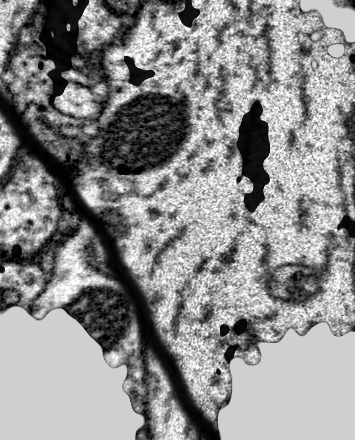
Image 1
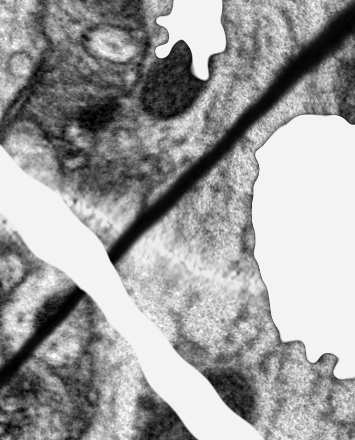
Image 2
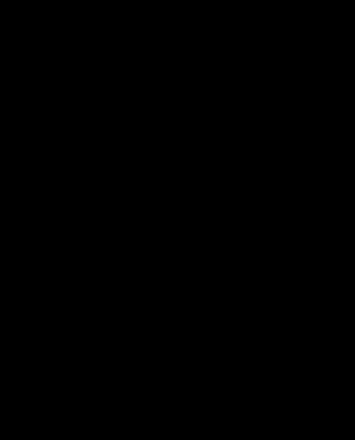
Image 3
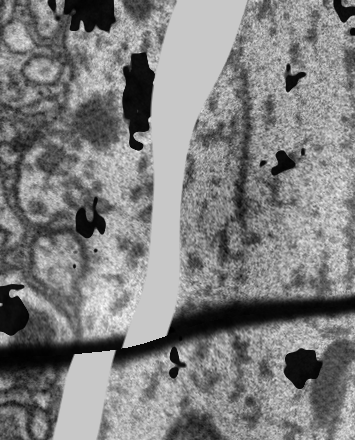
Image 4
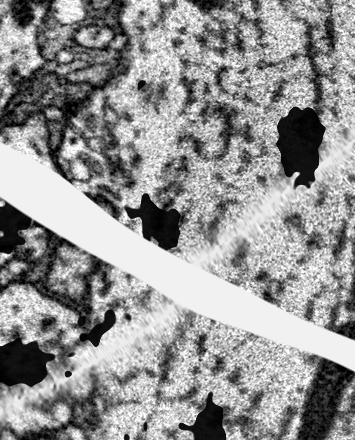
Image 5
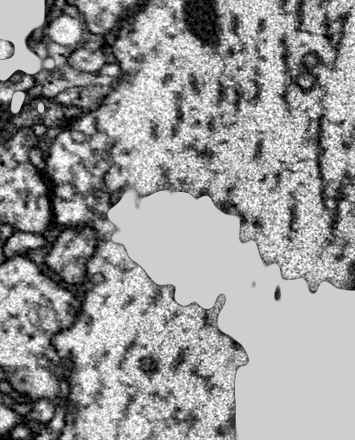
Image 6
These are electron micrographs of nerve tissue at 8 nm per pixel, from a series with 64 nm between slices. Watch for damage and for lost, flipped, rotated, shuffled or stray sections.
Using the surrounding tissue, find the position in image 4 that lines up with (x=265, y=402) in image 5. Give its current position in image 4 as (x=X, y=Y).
(x=270, y=390)

